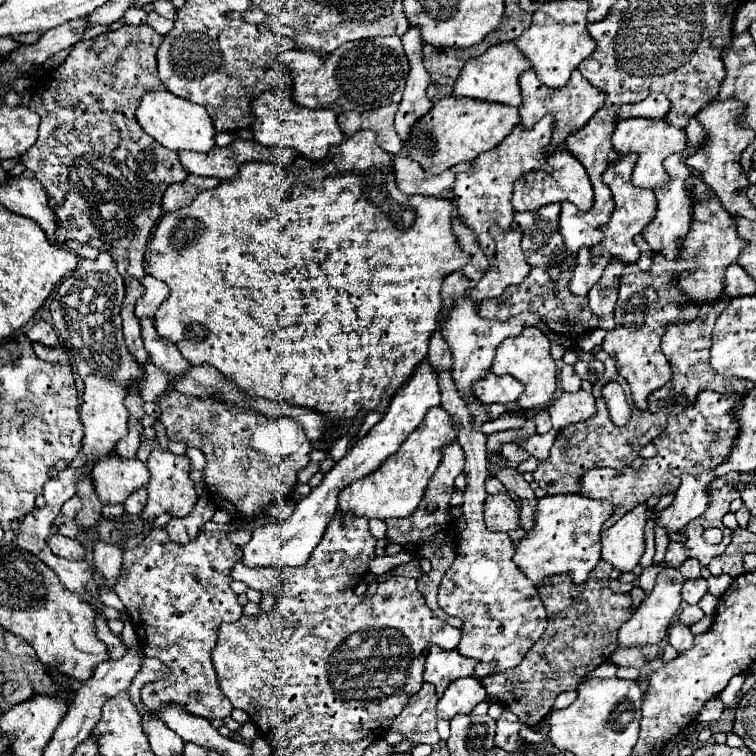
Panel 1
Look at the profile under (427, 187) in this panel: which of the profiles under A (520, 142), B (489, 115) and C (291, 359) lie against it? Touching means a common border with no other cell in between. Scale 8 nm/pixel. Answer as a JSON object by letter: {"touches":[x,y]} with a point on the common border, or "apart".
{"A":{"touches":[461,172]},"B":{"touches":[431,172]},"C":{"touches":[401,190]}}

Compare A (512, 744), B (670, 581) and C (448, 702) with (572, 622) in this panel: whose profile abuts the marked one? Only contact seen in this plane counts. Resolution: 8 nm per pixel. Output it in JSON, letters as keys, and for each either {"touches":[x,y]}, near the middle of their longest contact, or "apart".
{"A":{"touches":[514,714]},"B":{"touches":[618,630]},"C":{"touches":[484,688]}}

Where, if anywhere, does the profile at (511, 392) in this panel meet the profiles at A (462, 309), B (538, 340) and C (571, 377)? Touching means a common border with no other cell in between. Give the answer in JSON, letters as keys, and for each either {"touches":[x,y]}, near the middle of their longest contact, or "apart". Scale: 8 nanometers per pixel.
{"A":{"touches":[476,395]},"B":{"touches":[514,378]},"C":"apart"}

